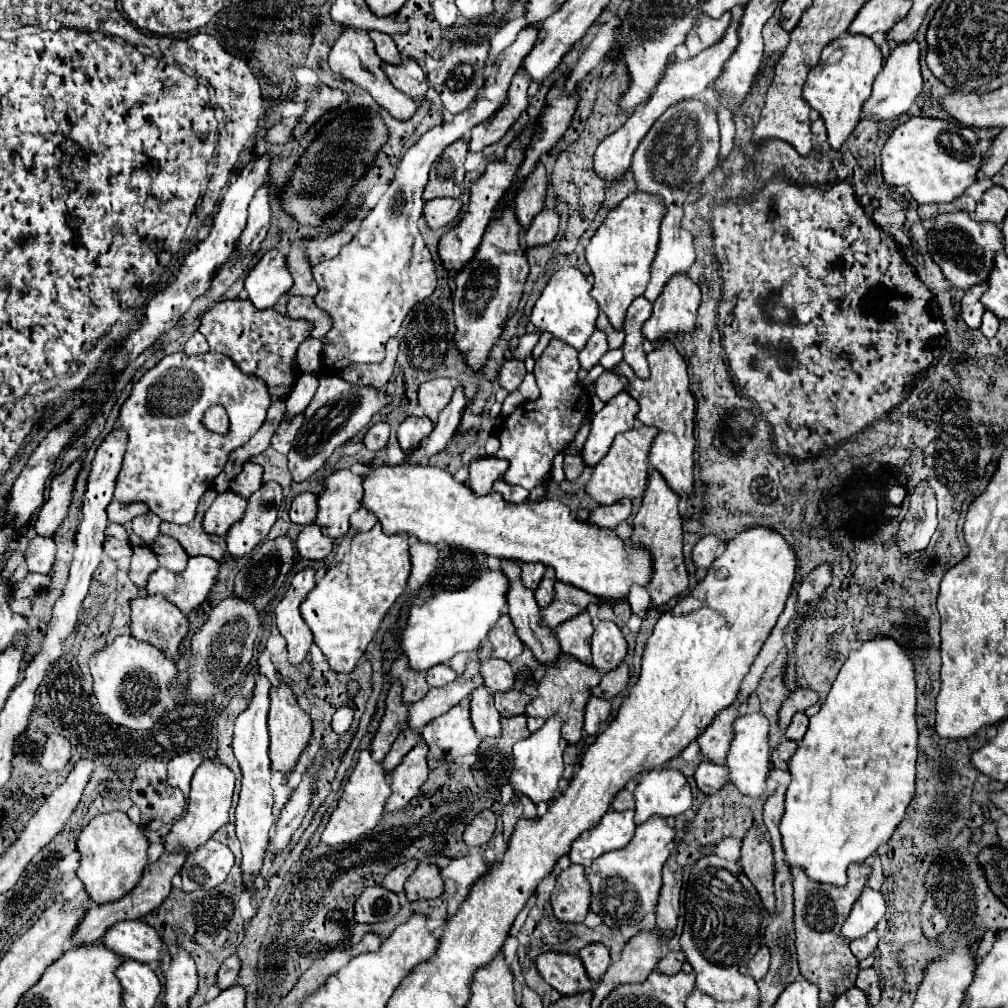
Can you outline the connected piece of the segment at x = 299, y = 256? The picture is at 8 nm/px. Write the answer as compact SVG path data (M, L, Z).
M304 240L292 242L286 264L294 276L294 288L290 290L290 294L316 296L318 288L316 288L316 282L312 280L312 266L308 264L308 258L304 256Z

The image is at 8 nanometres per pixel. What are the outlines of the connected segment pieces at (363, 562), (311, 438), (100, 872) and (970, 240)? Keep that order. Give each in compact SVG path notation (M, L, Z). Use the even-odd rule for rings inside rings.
M376 524L370 532L360 532L352 538L344 558L328 568L326 576L302 602L302 618L314 634L314 644L326 654L334 672L352 672L364 656L366 646L380 628L382 618L396 598L406 588L410 574L408 534L386 536Z
M338 376L320 378L320 386L304 412L304 424L296 434L292 450L288 452L288 468L292 474L292 482L308 480L316 470L324 466L336 446L346 444L358 432L362 432L370 424L372 416L382 410L388 402L390 398L378 396L374 390L368 388L354 388Z
M118 810L92 818L88 826L82 830L76 844L78 852L82 854L78 876L96 904L114 902L120 900L124 894L128 894L130 888L136 886L144 866L148 864L148 846L150 846L148 838L144 836L142 828L128 818L128 814Z
M966 212L940 214L934 218L934 228L928 232L928 250L944 276L956 288L968 290L988 280L996 254L1004 250L1004 238L996 224L978 224Z

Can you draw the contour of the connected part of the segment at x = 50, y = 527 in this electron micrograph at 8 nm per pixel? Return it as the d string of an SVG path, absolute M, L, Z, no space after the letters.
M76 458L62 474L54 476L50 484L50 494L48 500L42 504L38 512L38 520L34 524L34 530L40 536L52 536L60 522L66 518L68 508L72 504L72 494L74 494L74 484L76 478L82 470L82 458Z

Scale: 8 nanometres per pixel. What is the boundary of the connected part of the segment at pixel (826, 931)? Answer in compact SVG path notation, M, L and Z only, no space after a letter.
M860 862L848 868L848 884L846 886L830 886L830 884L814 884L804 876L800 868L794 876L794 928L796 928L796 952L802 976L820 988L820 1002L830 1004L840 998L848 988L854 986L858 976L858 960L848 948L848 940L840 936L840 928L846 922L852 904L864 890L870 878L870 864Z

